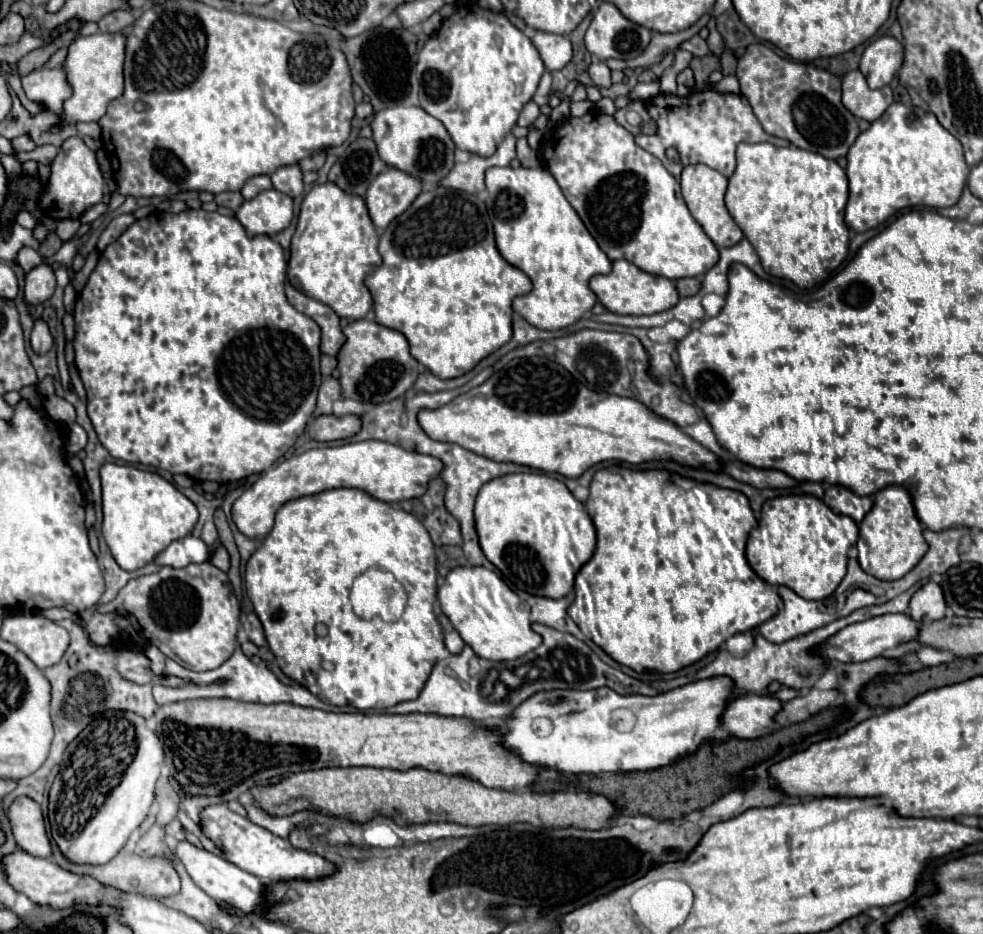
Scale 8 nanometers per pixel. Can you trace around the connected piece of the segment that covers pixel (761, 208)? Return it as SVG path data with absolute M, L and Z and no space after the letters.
M741 143L725 205L753 243L763 269L807 289L827 281L847 257L849 229L843 215L848 196L847 175L833 159L797 147Z

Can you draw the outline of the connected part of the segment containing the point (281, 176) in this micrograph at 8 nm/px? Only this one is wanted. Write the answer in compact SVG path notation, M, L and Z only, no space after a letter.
M287 165L287 167L279 167L273 175L271 175L273 187L279 189L285 195L291 197L299 197L303 191L303 173L299 169L299 165Z

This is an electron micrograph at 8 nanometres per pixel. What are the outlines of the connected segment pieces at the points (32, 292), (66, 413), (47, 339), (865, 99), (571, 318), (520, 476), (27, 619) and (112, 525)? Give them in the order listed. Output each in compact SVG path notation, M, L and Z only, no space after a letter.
M43 261L35 269L31 269L25 277L25 301L31 305L39 305L47 301L55 291L55 273Z
M51 395L43 401L43 407L53 421L63 423L63 425L73 425L75 423L75 409L65 399L61 399L57 395Z
M41 319L35 321L33 325L33 333L31 333L31 349L37 353L37 355L45 355L53 345L53 337L49 333L49 327L47 323L43 323Z
M849 71L843 77L843 103L859 119L875 121L893 103L891 87L869 89L861 71Z
M491 167L485 175L485 181L487 181L485 185L489 193L487 213L495 229L497 249L507 263L521 269L533 283L531 293L513 299L513 311L517 311L527 323L533 323L533 327L541 327L545 331L557 331L557 329L565 329L573 325L597 301L597 297L589 289L589 279L599 273L609 273L611 261L599 249L597 241L589 235L589 231L585 229L579 215L573 211L573 207L565 199L565 195L561 193L557 181L547 171L547 167L535 167L535 169Z
M526 472L526 473L509 473L509 475L503 475L503 477L497 477L497 479L491 479L489 483L485 483L477 495L477 501L475 501L475 529L477 529L477 535L479 535L479 545L485 553L485 557L503 573L503 579L509 581L511 585L515 585L517 589L529 593L529 595L545 595L549 599L561 599L565 595L569 595L573 591L573 583L575 583L575 575L577 571L581 569L583 563L587 563L595 551L595 527L593 527L593 521L589 519L585 507L581 501L577 501L571 491L567 489L567 485L555 477L549 477L549 475L543 475L542 472Z
M7 615L1 637L17 645L39 669L59 663L69 647L67 629L41 615Z
M105 463L101 467L102 487L102 535L105 543L111 549L111 555L117 559L119 567L125 567L125 571L135 571L151 563L171 541L181 539L189 535L197 523L197 507L181 493L177 491L169 481L165 481L157 473L141 471L132 465Z

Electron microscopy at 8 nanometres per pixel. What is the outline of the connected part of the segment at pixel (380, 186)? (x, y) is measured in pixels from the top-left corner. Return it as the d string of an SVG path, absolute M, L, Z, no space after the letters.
M385 169L365 193L365 205L377 231L383 231L421 193L421 181L397 169Z

